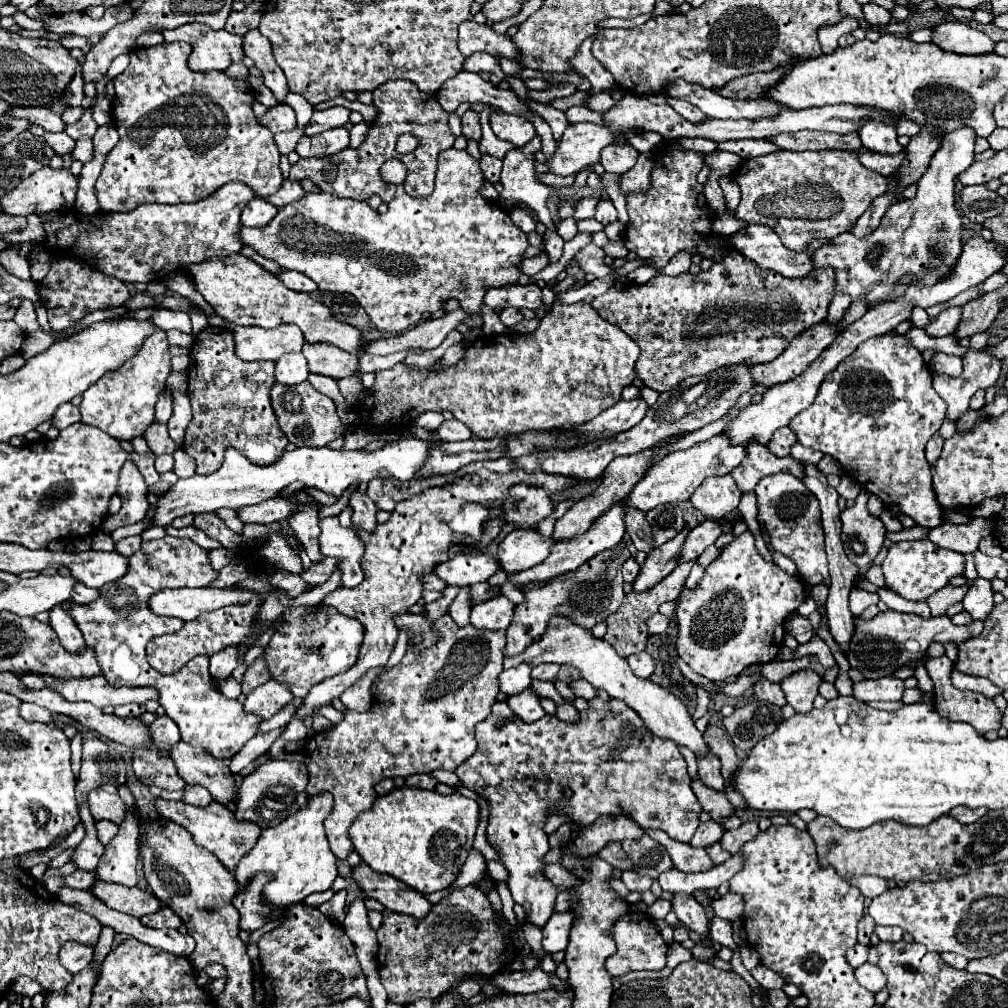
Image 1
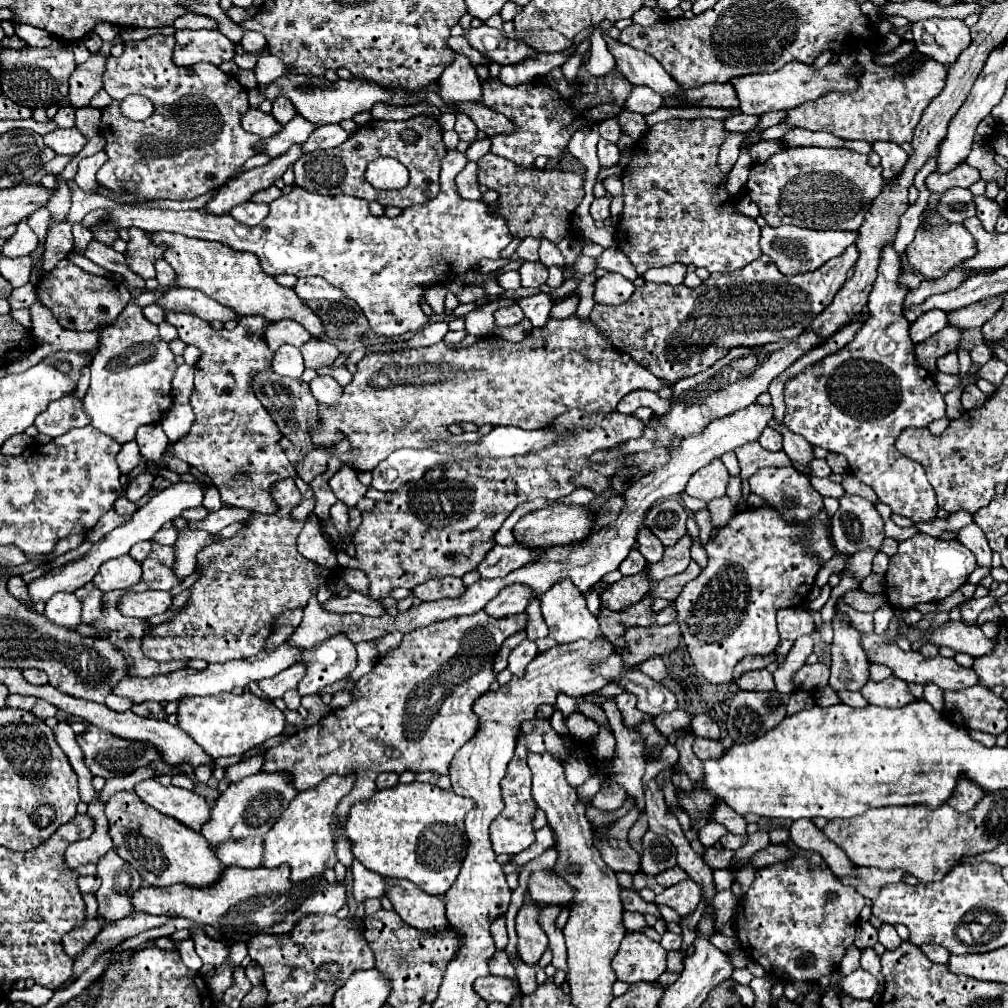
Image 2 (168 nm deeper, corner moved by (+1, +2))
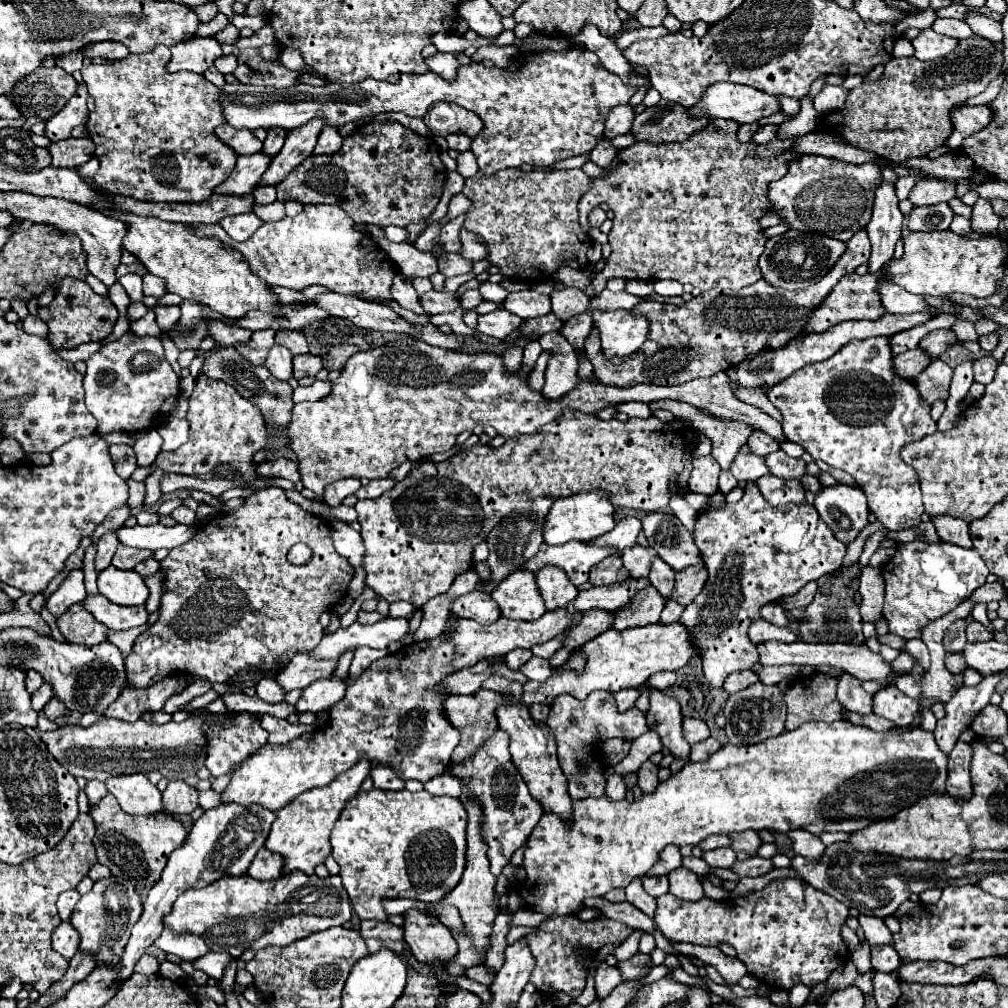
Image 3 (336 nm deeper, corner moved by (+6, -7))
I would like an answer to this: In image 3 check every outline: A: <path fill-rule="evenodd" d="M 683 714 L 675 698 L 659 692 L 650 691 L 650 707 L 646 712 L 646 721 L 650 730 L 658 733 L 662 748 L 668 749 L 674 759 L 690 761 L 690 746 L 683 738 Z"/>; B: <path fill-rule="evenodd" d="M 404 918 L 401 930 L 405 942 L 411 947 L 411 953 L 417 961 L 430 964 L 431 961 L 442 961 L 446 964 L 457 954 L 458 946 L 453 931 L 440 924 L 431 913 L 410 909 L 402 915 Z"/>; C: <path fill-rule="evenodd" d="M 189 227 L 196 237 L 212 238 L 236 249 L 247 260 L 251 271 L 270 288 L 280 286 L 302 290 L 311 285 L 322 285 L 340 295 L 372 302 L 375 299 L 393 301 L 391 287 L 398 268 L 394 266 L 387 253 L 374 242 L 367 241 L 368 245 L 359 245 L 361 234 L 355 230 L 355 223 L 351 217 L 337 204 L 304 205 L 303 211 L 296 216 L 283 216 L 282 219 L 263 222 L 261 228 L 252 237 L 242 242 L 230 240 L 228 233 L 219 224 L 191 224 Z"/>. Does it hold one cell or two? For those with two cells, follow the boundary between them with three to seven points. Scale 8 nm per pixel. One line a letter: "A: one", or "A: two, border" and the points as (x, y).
A: one
B: one
C: one

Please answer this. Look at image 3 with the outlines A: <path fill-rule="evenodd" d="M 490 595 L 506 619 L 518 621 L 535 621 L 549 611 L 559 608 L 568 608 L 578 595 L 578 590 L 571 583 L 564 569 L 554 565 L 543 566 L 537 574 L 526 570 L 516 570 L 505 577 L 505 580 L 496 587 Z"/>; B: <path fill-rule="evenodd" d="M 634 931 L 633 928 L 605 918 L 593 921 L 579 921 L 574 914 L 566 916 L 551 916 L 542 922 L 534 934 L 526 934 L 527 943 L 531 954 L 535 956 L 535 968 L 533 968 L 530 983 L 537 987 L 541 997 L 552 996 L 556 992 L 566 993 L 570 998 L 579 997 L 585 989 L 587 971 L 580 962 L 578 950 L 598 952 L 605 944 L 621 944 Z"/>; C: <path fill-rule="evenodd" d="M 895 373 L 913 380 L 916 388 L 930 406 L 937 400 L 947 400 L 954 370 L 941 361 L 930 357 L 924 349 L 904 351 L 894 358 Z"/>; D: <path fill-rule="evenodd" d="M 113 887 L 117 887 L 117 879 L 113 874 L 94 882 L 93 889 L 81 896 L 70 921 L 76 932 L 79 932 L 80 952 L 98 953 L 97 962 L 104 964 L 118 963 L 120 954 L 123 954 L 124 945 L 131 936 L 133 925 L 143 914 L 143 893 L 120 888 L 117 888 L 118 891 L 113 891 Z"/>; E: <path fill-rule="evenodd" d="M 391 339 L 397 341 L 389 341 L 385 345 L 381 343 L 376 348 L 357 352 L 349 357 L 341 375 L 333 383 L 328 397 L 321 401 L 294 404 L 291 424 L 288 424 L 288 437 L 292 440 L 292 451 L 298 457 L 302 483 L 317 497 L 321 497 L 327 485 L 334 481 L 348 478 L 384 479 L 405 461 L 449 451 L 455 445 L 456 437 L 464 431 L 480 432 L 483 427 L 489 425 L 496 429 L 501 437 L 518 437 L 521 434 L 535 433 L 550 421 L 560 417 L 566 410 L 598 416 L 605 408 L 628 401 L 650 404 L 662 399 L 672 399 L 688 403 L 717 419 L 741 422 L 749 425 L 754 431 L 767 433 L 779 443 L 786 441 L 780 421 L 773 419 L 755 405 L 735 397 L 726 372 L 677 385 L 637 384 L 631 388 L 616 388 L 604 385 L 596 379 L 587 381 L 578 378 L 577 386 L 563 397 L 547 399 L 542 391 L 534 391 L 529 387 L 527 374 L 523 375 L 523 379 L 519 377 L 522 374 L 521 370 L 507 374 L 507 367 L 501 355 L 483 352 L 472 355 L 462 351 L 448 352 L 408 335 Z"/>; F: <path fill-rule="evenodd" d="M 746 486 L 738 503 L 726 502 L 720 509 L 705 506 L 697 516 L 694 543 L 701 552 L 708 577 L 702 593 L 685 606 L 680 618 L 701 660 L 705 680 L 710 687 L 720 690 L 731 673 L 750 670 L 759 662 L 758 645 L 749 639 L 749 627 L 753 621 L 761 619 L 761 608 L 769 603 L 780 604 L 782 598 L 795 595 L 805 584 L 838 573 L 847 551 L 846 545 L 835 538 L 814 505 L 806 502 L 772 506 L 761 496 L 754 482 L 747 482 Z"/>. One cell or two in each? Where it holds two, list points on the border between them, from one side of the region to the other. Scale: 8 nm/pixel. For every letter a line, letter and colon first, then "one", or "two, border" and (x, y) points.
A: two, border (535, 574), (536, 586), (546, 611)
B: one
C: two, border (934, 360), (923, 369), (912, 379)
D: one
E: one
F: one

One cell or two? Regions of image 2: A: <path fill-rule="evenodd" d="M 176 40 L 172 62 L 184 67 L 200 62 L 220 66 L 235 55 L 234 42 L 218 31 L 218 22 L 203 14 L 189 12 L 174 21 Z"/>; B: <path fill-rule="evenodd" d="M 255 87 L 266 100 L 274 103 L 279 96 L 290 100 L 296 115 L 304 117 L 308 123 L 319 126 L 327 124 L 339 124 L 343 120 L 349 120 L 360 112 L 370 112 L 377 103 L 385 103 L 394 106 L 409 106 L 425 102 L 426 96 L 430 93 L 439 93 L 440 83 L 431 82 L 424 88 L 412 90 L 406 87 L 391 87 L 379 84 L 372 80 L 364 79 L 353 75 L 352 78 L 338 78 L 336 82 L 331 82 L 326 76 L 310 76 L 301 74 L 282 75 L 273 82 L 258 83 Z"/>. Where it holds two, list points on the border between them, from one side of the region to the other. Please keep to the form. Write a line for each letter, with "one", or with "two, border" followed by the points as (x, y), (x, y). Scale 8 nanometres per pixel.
A: two, border (176, 29), (204, 28), (216, 30)
B: one

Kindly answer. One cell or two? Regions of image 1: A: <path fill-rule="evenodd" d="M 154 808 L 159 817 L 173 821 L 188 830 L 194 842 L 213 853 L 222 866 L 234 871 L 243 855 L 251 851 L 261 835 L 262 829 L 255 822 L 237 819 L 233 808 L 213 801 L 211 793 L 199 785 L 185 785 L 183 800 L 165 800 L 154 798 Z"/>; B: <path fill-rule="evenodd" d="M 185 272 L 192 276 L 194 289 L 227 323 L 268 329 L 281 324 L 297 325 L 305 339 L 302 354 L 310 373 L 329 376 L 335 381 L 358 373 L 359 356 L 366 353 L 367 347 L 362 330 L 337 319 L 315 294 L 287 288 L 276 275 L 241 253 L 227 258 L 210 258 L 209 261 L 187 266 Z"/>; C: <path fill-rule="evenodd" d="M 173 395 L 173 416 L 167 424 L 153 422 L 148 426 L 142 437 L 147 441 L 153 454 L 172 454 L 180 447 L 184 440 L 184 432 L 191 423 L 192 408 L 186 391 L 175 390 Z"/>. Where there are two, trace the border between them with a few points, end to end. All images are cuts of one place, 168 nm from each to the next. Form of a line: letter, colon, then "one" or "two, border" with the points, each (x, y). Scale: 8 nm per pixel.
A: two, border (181, 801), (200, 806), (208, 805), (214, 801)
B: two, border (305, 341), (331, 343), (358, 356)
C: two, border (167, 424), (168, 435), (180, 446)

